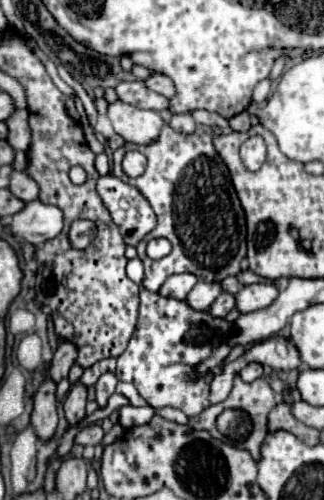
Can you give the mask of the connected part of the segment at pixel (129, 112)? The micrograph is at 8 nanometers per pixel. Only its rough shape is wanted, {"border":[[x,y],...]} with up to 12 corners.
{"border":[[124,101],[108,107],[118,135],[154,143],[166,125],[158,111]]}

